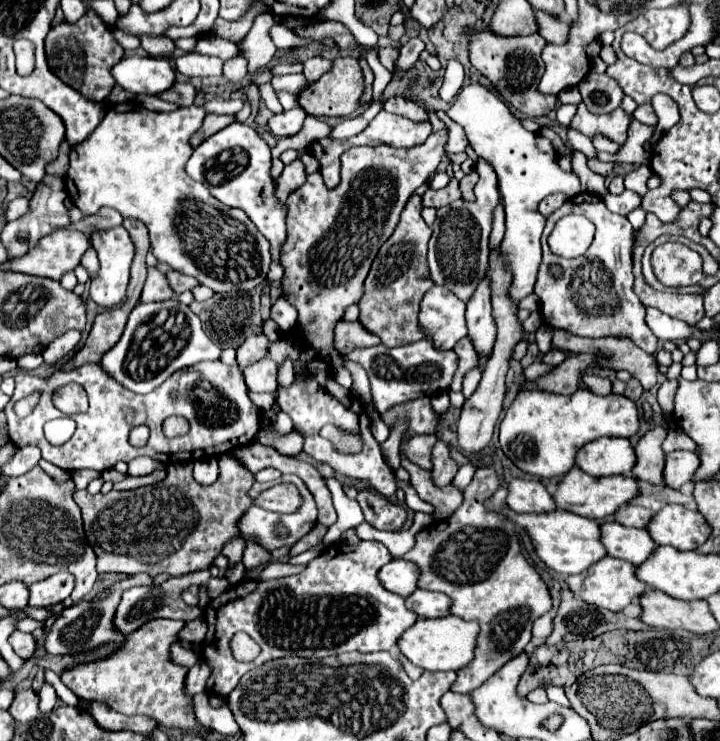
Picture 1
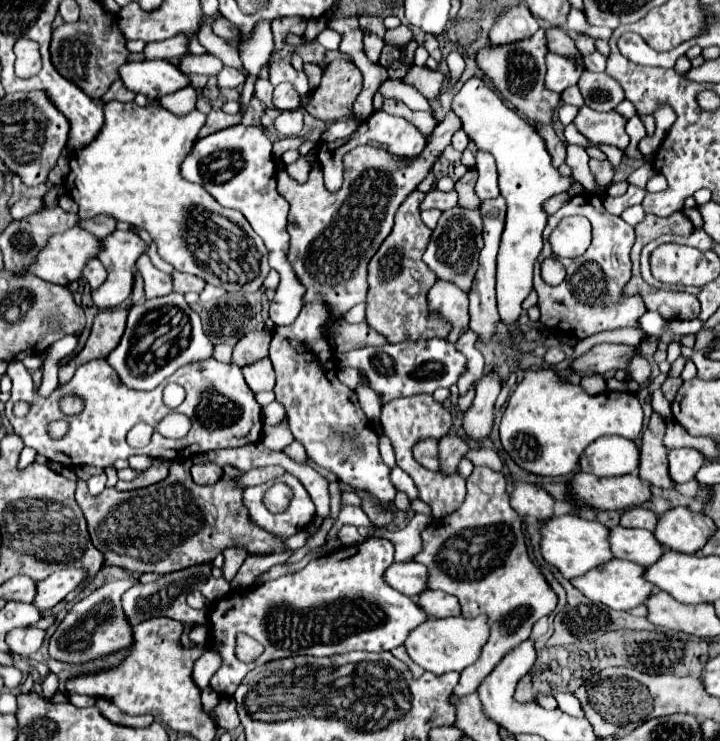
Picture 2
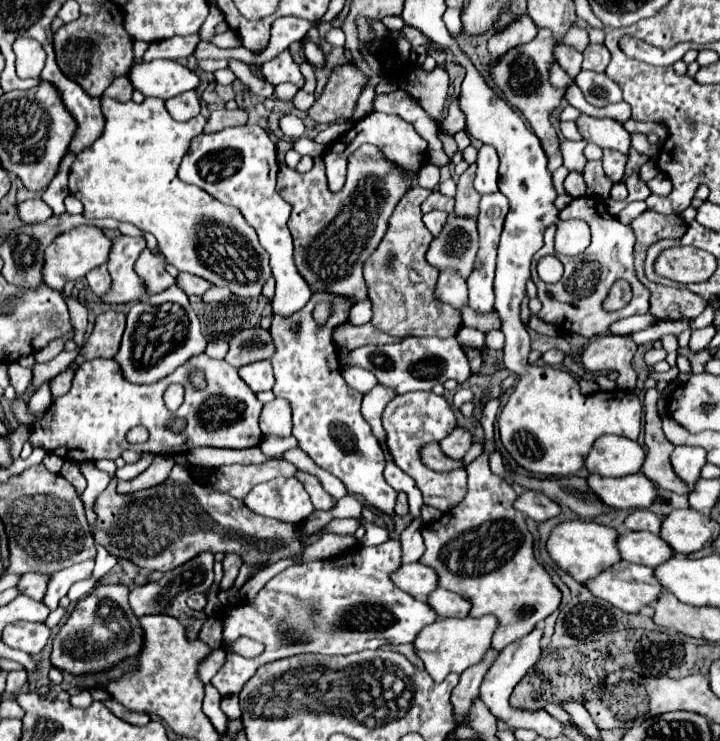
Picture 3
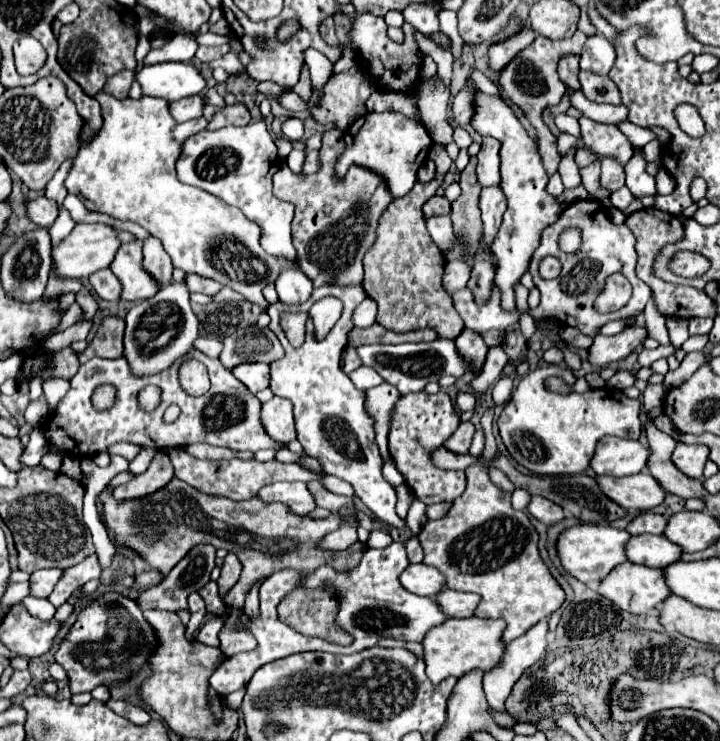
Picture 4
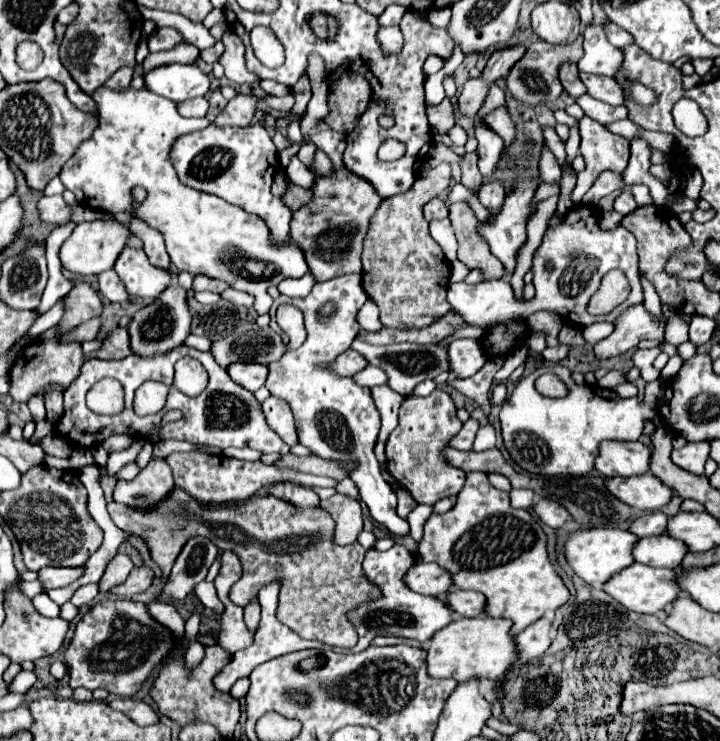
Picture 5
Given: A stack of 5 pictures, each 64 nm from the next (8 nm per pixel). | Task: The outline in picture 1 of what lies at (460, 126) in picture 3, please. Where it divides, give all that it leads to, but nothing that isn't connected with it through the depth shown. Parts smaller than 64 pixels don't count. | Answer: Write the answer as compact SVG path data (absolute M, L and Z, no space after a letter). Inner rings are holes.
M446 130L436 132L428 136L428 140L414 148L392 148L392 146L358 146L344 152L342 158L342 180L340 184L330 190L324 186L324 180L320 180L320 174L312 174L312 180L306 180L304 186L300 186L292 196L286 200L286 226L288 236L286 242L280 248L280 264L284 266L284 278L282 278L282 294L284 298L298 310L296 330L304 334L304 340L318 352L322 360L326 360L332 368L344 366L352 374L352 394L368 408L372 410L372 396L370 396L370 382L368 374L360 364L354 364L350 360L342 360L342 354L334 348L334 326L342 318L342 312L346 306L356 304L360 300L364 278L370 270L372 260L376 258L380 246L392 236L396 224L400 222L400 212L404 210L406 202L412 198L414 190L428 182L428 178L436 172L442 156L444 156L444 144L446 144Z

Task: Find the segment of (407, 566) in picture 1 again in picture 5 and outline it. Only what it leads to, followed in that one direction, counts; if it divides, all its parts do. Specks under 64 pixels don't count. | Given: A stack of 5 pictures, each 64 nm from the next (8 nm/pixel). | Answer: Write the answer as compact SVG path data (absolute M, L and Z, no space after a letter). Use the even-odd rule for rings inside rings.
M416 562L404 576L404 584L418 594L438 596L438 594L446 594L450 590L452 580L450 580L448 572L444 568L440 568L438 564Z

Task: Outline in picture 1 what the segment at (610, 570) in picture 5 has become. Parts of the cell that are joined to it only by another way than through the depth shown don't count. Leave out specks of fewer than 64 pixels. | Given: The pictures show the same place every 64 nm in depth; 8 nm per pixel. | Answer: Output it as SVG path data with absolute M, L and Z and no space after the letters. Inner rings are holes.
M503 482L500 488L498 488L498 492L494 492L488 498L486 508L490 512L496 512L496 514L506 516L510 522L514 522L520 528L524 528L526 534L532 540L532 546L536 550L536 556L550 570L556 570L562 576L578 574L578 572L590 568L592 564L596 564L606 554L604 552L604 546L598 540L600 528L598 528L598 522L596 520L588 520L584 516L578 516L578 514L572 514L572 512L566 512L566 510L554 510L554 512L542 512L542 514L516 514L508 506L508 502L506 502L507 495L507 484Z

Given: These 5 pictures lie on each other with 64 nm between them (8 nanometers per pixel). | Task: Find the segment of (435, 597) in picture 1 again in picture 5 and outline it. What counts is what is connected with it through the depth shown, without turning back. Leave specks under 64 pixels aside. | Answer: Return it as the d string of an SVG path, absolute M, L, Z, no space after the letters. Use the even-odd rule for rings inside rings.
M452 588L446 594L446 604L456 616L482 616L484 610L484 596L480 592L464 592L458 588Z

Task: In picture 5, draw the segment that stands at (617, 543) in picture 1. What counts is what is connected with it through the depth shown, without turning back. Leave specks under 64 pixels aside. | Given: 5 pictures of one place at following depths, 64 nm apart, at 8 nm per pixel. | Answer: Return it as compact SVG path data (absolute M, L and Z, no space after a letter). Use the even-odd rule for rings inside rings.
M660 534L640 538L634 544L632 556L636 562L648 564L652 568L676 568L680 566L686 552L688 548L684 548L680 540L670 538L668 534Z

